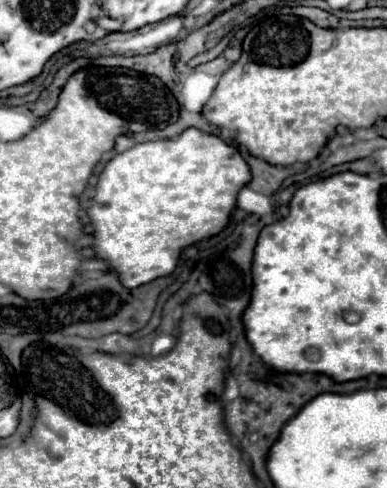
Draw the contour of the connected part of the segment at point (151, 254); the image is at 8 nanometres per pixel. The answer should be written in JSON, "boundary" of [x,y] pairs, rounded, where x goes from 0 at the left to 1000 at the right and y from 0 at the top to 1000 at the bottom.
{"boundary":[[[478,264],[447,285],[349,293],[318,314],[297,314],[256,355],[245,400],[225,424],[240,465],[235,510],[256,531],[282,539],[287,555],[302,559],[328,592],[426,568],[452,551],[468,510],[566,477],[587,461],[612,395],[643,371],[649,355],[618,309],[514,264]]]}

